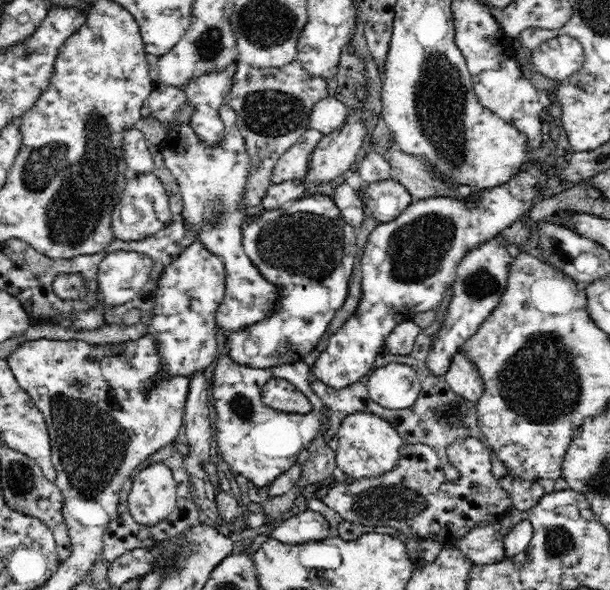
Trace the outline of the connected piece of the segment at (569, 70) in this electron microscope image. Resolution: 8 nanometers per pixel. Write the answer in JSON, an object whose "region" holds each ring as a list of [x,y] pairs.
{"region":[[[559,34],[541,42],[533,52],[533,63],[546,78],[566,84],[584,65],[584,49],[574,37]]]}

